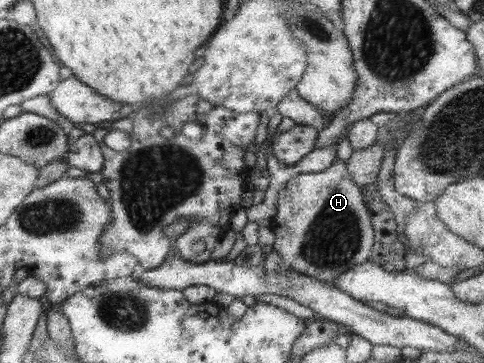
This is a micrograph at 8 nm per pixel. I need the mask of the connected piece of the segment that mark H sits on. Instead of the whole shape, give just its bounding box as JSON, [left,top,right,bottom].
[270,157,374,283]

